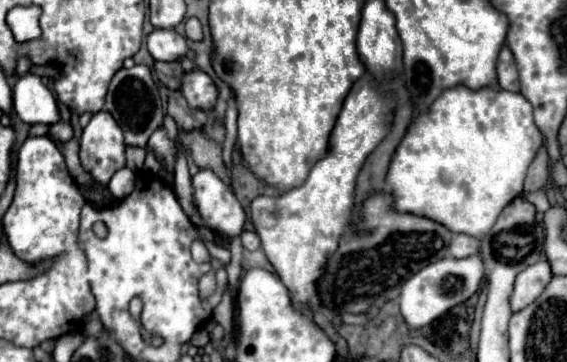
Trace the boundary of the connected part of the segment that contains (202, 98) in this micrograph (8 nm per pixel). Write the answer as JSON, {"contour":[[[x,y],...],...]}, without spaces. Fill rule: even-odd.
{"contour":[[[199,69],[185,73],[181,79],[181,93],[189,105],[199,109],[211,109],[217,99],[217,87],[211,77]]]}

